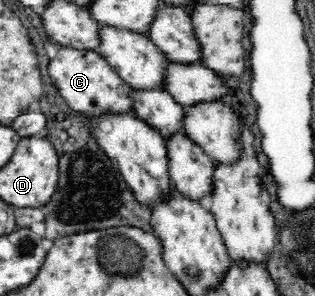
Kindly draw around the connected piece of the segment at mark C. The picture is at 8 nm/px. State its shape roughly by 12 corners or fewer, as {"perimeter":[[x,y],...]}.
{"perimeter":[[62,44],[47,69],[73,110],[131,108],[131,85],[96,49]]}

